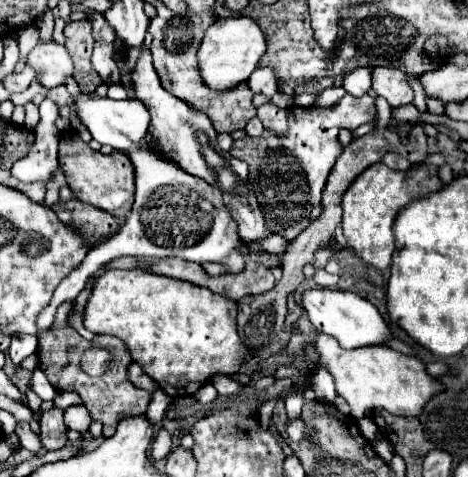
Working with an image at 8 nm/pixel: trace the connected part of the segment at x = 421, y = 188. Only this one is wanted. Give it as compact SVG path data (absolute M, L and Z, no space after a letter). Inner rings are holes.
M377 162L369 166L365 172L361 172L345 190L343 196L343 234L349 242L349 248L367 264L375 268L387 268L391 264L391 256L395 252L395 236L393 236L393 224L397 214L409 206L413 200L423 198L431 192L439 192L445 188L445 182L439 178L437 166L421 164L411 170L391 170L383 162Z

